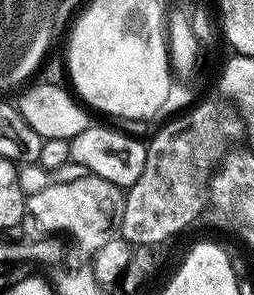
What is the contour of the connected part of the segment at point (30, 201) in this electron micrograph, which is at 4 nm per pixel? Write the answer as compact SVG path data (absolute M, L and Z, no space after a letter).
M88 174L80 182L72 180L69 184L52 182L41 192L25 199L25 210L32 214L43 225L43 230L50 232L55 226L65 226L67 234L70 230L97 230L97 247L102 248L111 220L121 220L124 191L117 184L109 184L109 180L101 180L96 174Z

